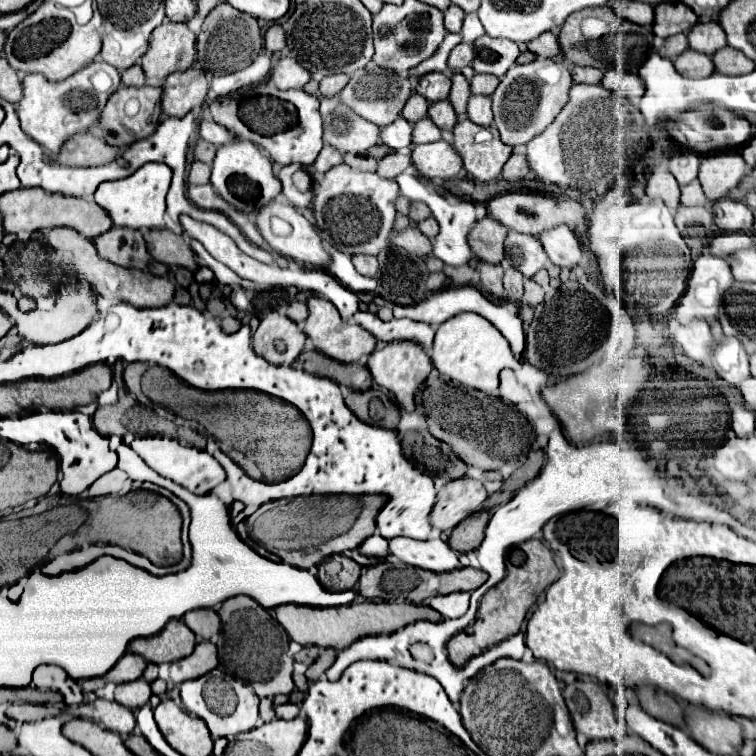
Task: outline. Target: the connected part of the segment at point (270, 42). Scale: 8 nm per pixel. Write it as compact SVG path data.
M273 24L265 34L265 48L269 52L279 52L285 46L285 32L279 24Z

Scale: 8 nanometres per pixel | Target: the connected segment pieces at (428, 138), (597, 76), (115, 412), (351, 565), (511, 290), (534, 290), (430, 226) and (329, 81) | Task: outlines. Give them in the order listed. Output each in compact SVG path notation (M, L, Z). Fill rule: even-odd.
M431 118L419 120L413 128L413 142L425 144L425 142L435 142L435 140L441 140L441 130L437 128L437 124L431 122Z
M575 66L571 74L573 74L575 84L601 84L603 80L603 72L591 66Z
M99 406L93 416L93 426L103 436L113 436L113 434L125 436L127 430L121 424L121 416L123 416L123 410L117 406Z
M335 554L333 560L341 562L341 566L343 566L341 572L337 574L337 590L351 590L359 580L361 566L355 560L351 560L347 556L339 556L339 554Z
M509 268L505 272L503 284L505 284L505 290L507 290L507 298L513 300L513 302L521 302L521 296L523 296L523 274L519 274L519 270L515 270L515 268Z
M527 278L525 280L525 302L527 304L531 304L531 306L535 306L535 304L539 304L539 302L543 302L543 290L541 290L541 286L537 286L531 278Z
M427 218L427 220L419 222L419 224L417 224L417 228L419 228L425 236L429 236L429 238L435 238L435 236L439 234L439 224L437 224L437 220L435 220L435 218Z
M335 74L335 76L327 76L321 80L321 88L319 92L323 96L337 96L349 82L349 76L347 74Z

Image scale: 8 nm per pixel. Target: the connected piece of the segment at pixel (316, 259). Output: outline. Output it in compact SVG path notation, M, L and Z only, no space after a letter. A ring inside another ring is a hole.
M279 200L267 204L263 208L259 208L257 212L257 228L261 232L261 236L265 238L265 242L269 244L269 248L285 258L291 258L295 262L303 262L305 266L311 268L327 268L329 266L329 254L323 250L321 246L321 238L317 234L317 230L311 226L311 222L299 214L293 206L289 204L281 204Z

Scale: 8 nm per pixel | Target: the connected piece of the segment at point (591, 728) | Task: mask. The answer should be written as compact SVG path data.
M575 680L565 686L563 696L569 704L577 732L585 734L589 740L613 738L617 734L615 706L605 698L599 682Z

